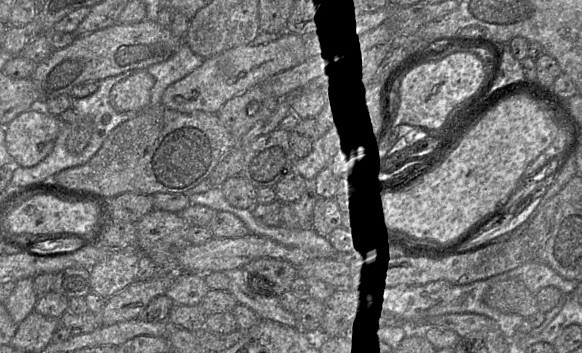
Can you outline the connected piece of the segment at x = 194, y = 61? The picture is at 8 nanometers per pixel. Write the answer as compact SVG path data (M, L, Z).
M182 40L180 46L170 58L149 66L146 70L155 80L151 90L149 107L161 104L162 95L166 88L200 67L204 60L203 57L195 54Z

